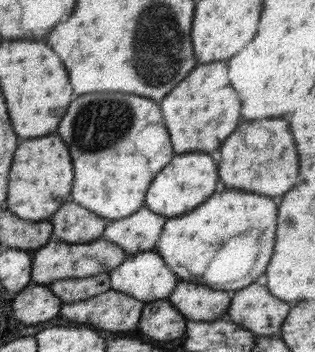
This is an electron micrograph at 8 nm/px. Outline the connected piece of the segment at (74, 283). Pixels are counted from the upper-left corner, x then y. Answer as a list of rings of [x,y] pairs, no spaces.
[[[101,272],[86,278],[67,278],[54,281],[49,286],[64,302],[76,302],[111,290],[111,274]]]

